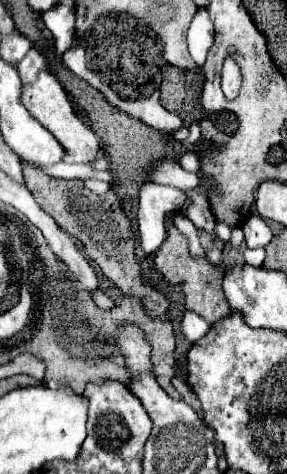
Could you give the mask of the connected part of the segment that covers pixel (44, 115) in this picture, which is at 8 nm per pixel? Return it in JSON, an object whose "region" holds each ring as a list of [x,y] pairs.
{"region":[[[39,71],[37,81],[21,87],[21,101],[25,109],[47,129],[53,133],[53,137],[69,151],[69,157],[65,157],[67,163],[87,163],[91,157],[101,155],[99,137],[77,117],[75,109],[71,107],[71,101],[59,83],[59,79],[51,71]]]}

